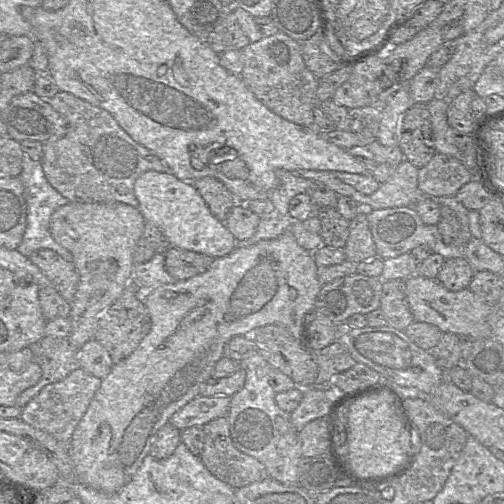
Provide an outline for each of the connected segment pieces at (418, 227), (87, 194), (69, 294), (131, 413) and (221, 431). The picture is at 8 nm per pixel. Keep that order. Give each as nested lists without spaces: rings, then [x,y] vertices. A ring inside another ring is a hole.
[[[413,206],[366,210],[369,227],[381,259],[394,258],[408,253],[419,245],[428,245],[433,253],[445,259],[464,257],[465,245],[448,245],[443,242],[437,225],[425,224]]]
[[[58,91],[52,98],[44,100],[67,122],[67,133],[63,137],[42,143],[44,153],[40,162],[48,182],[69,202],[120,202],[138,208],[139,202],[133,189],[135,180],[149,170],[168,171],[164,162],[152,151],[136,143],[105,109],[63,91]]]
[[[39,249],[29,258],[52,282],[58,293],[71,303],[79,283],[79,274],[74,263],[66,261],[50,249]]]
[[[290,231],[271,240],[262,240],[252,246],[235,248],[226,256],[215,258],[211,266],[203,273],[192,278],[173,283],[161,284],[155,288],[145,291],[141,296],[150,316],[150,329],[147,335],[141,340],[134,352],[125,360],[114,364],[110,373],[101,379],[101,385],[91,400],[85,414],[77,424],[71,440],[69,441],[69,456],[72,462],[76,481],[88,485],[108,495],[119,492],[128,484],[144,458],[148,455],[153,437],[157,431],[168,423],[170,417],[190,400],[199,395],[201,384],[212,377],[216,362],[221,359],[225,344],[236,335],[251,336],[255,328],[273,323],[282,323],[291,333],[306,346],[305,323],[308,313],[315,309],[315,300],[320,291],[322,283],[317,276],[317,264],[313,253],[300,247]]]
[[[227,416],[218,417],[203,425],[204,447],[199,457],[208,471],[219,480],[238,489],[254,482],[262,481],[269,477],[263,463],[256,458],[238,450],[230,437],[229,422]]]

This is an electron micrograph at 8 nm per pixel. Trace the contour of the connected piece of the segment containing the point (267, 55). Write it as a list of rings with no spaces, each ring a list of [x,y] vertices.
[[[282,31],[250,42],[242,50],[240,77],[248,89],[268,109],[285,120],[302,126],[313,126],[313,109],[319,79],[308,69],[302,56],[302,44]]]

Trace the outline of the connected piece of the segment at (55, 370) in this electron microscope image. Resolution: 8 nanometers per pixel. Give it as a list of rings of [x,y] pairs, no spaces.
[[[45,335],[39,341],[28,346],[34,360],[42,370],[40,380],[24,390],[16,399],[15,406],[24,406],[34,398],[42,388],[64,379],[79,366],[77,350],[68,338],[54,338]]]

